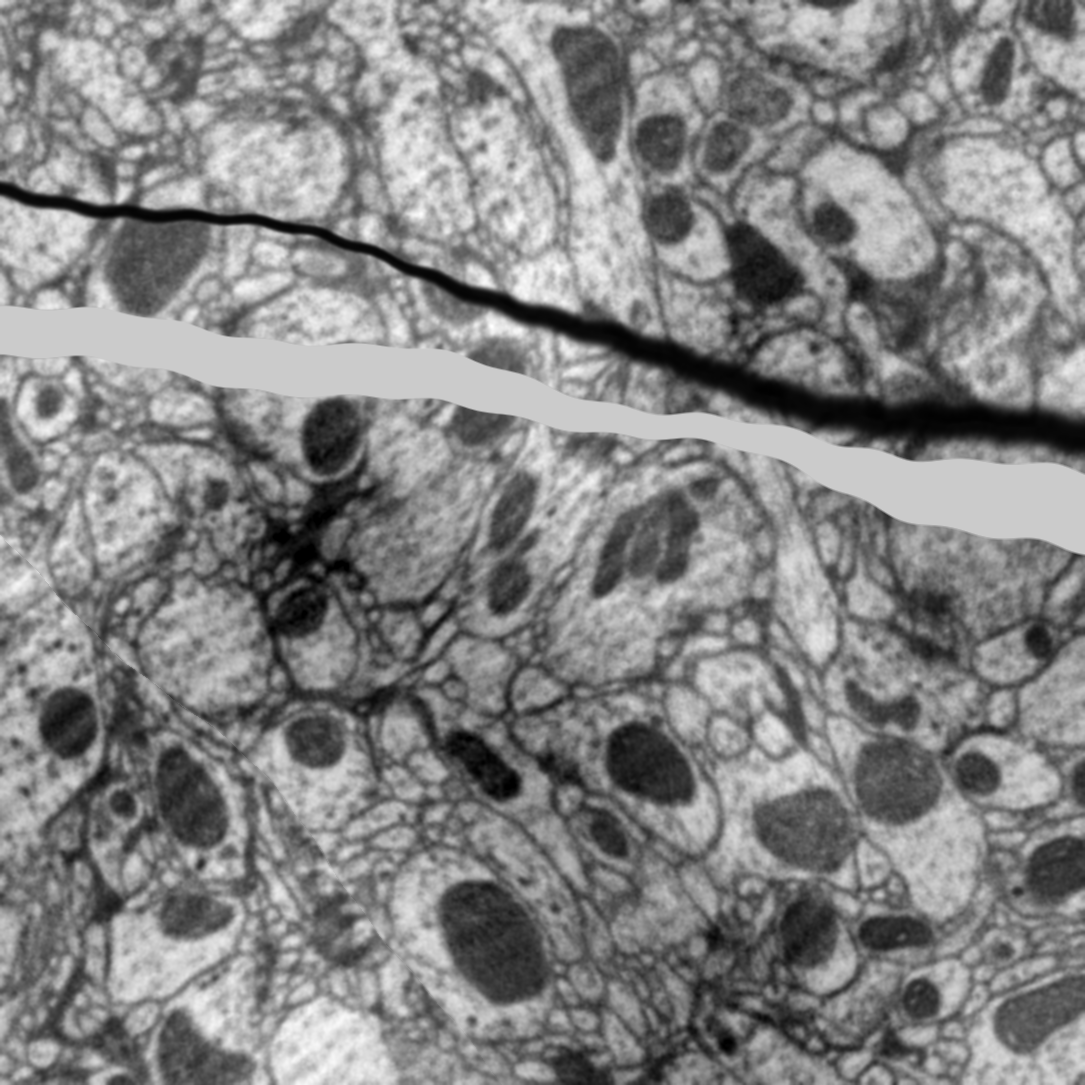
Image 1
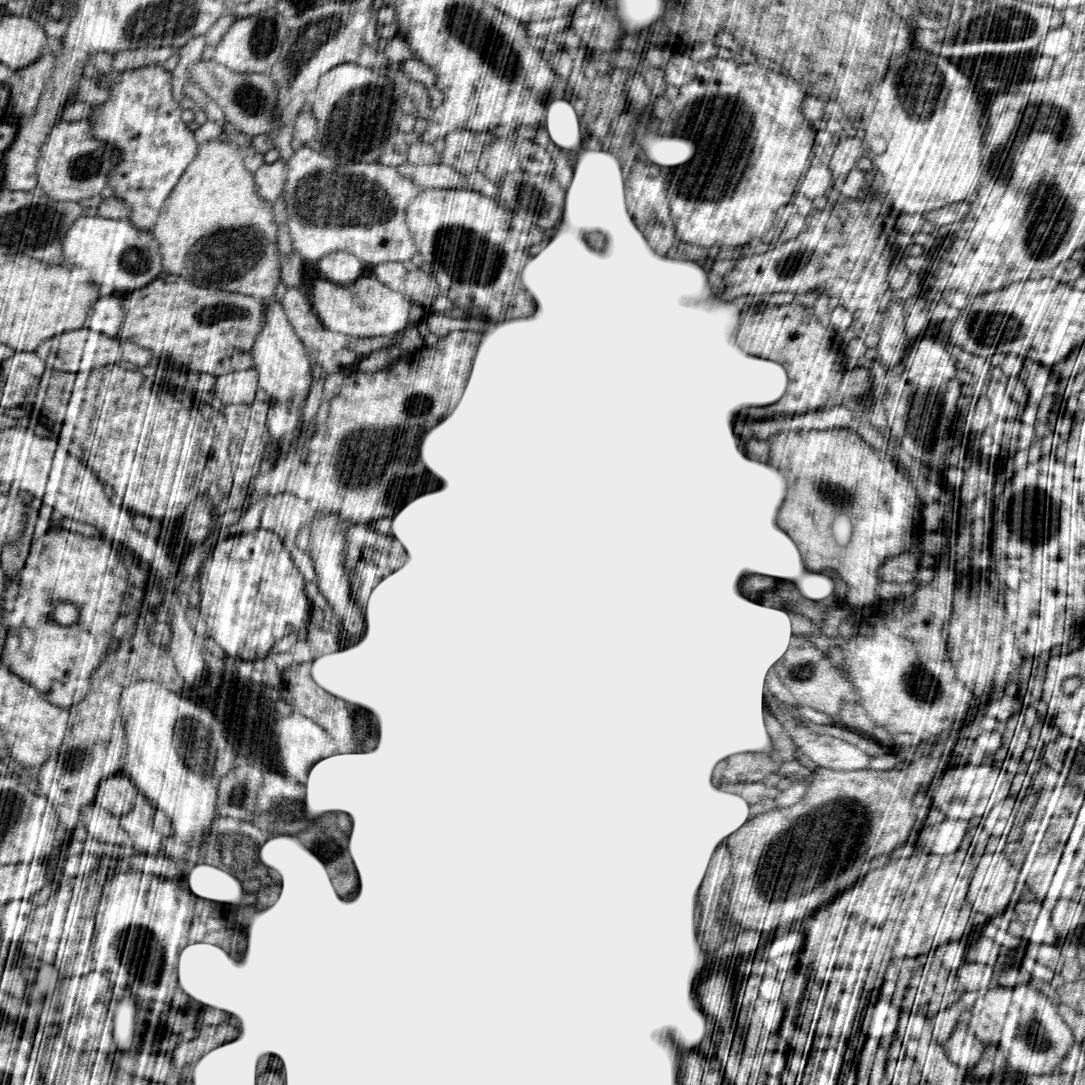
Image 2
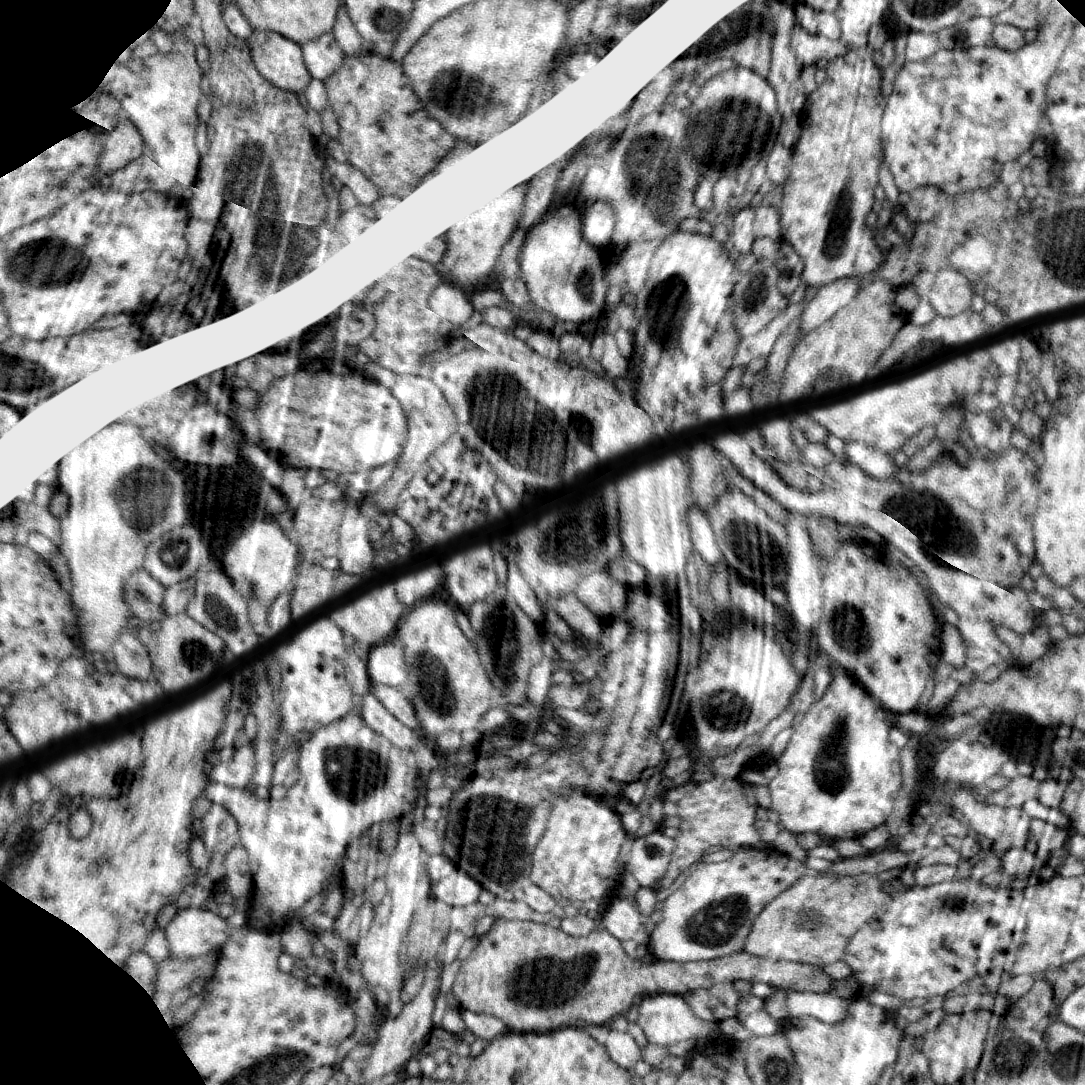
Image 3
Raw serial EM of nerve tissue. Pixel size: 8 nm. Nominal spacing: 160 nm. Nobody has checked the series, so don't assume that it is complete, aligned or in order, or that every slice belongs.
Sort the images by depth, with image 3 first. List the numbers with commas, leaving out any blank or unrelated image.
3, 2, 1

